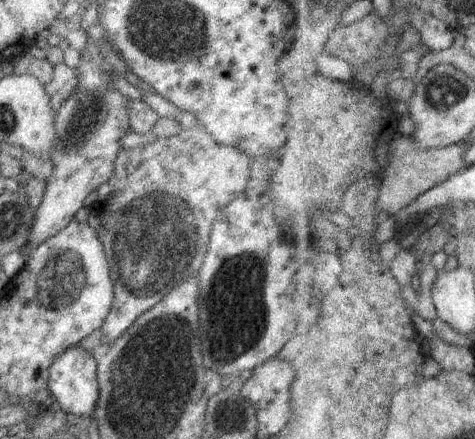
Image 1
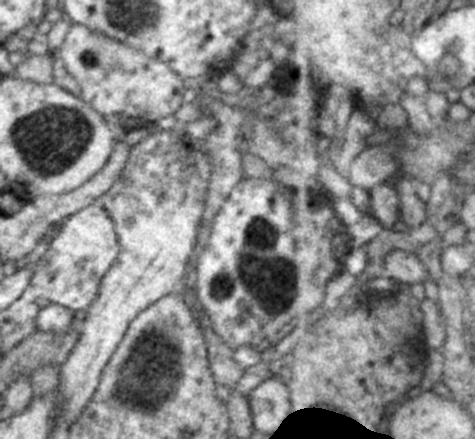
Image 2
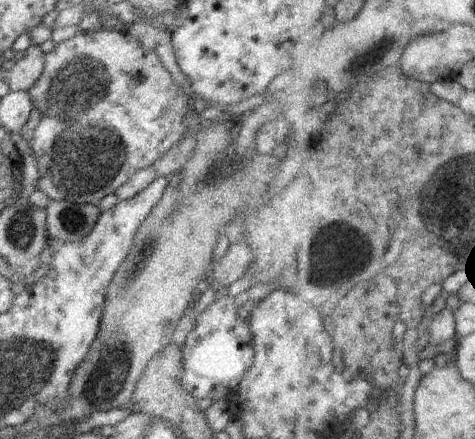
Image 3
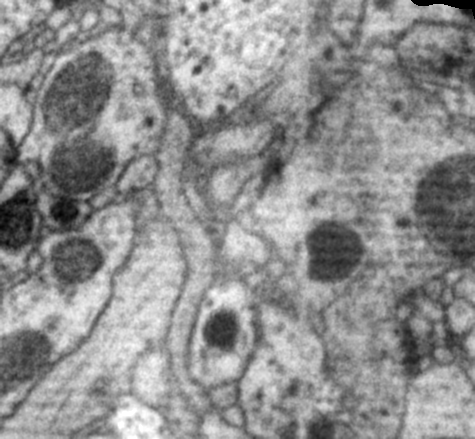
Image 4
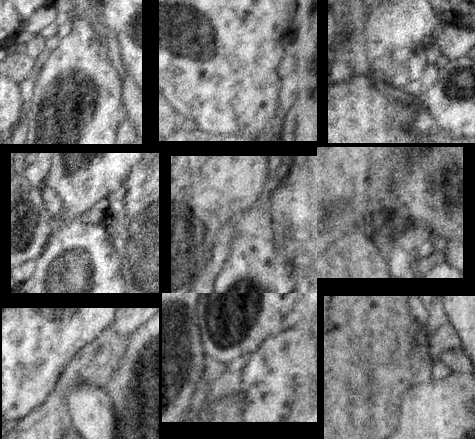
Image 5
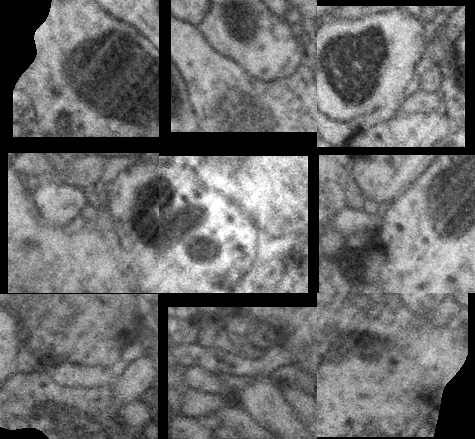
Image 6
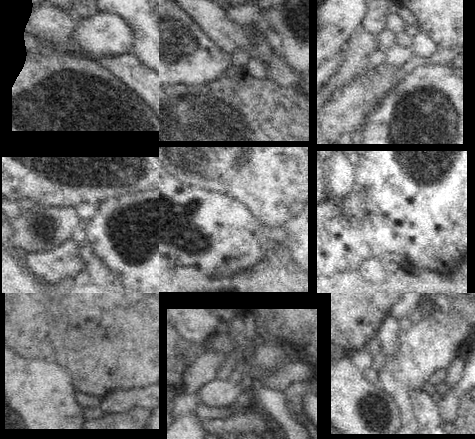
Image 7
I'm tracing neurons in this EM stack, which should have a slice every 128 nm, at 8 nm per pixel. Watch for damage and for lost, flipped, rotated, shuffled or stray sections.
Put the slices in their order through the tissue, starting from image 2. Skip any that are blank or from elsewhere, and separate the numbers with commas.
2, 6, 7, 1, 5, 4, 3

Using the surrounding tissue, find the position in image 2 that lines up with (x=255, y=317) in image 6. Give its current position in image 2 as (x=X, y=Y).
(x=315, y=188)

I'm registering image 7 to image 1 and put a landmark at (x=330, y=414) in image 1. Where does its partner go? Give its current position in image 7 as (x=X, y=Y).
(x=47, y=302)

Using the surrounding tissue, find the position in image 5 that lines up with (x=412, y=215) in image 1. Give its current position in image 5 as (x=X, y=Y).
(x=400, y=200)

